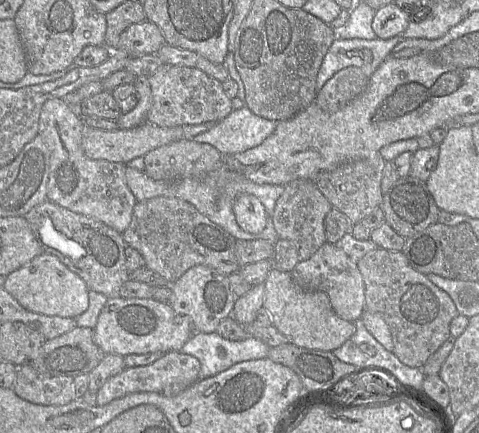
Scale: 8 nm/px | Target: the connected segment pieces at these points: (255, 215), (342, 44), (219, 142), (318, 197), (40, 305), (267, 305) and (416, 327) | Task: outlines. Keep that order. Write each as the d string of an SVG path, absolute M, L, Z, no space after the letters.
M241 194L233 203L233 211L239 227L251 234L261 233L267 224L267 213L260 200L250 194Z
M402 35L374 40L335 39L324 57L317 76L317 94L335 73L349 66L361 68L363 73L370 77L403 39Z
M245 106L216 123L183 126L184 139L209 144L223 156L231 156L260 145L278 122L259 117Z
M298 179L285 186L283 194L276 202L272 220L279 239L287 240L295 246L300 261L308 260L327 242L325 218L332 209L314 179Z
M42 252L5 278L3 287L29 311L76 318L88 308L89 289L86 283L54 255Z
M273 268L264 282L263 307L270 313L272 325L298 347L334 351L355 333L353 322L339 317L333 310L326 293L299 286L290 272Z
M377 248L357 262L365 285L365 311L378 313L389 326L394 354L405 365L422 368L451 336L451 321L459 315L451 297L416 271L402 251Z

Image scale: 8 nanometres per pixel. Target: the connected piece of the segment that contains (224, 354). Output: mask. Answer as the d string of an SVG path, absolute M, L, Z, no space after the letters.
M197 332L182 346L180 352L199 360L199 380L202 380L236 363L266 358L269 349L267 344L253 336L241 341L230 341L216 332Z

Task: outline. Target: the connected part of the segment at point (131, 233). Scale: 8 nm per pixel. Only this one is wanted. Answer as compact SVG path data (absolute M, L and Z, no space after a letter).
M159 196L137 202L131 222L122 236L127 246L136 249L143 256L144 267L158 273L171 284L196 265L208 266L226 276L241 269L235 255L236 239L193 205L178 198Z

